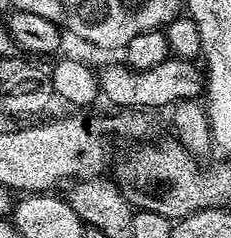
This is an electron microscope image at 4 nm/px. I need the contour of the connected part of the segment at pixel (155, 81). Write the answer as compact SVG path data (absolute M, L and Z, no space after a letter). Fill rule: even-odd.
M168 56L164 62L150 66L144 70L133 70L126 64L107 66L98 71L99 89L104 99L116 102L119 108L148 108L147 106L163 106L174 104L180 100L195 100L204 93L205 74L195 67L194 61L186 58Z

